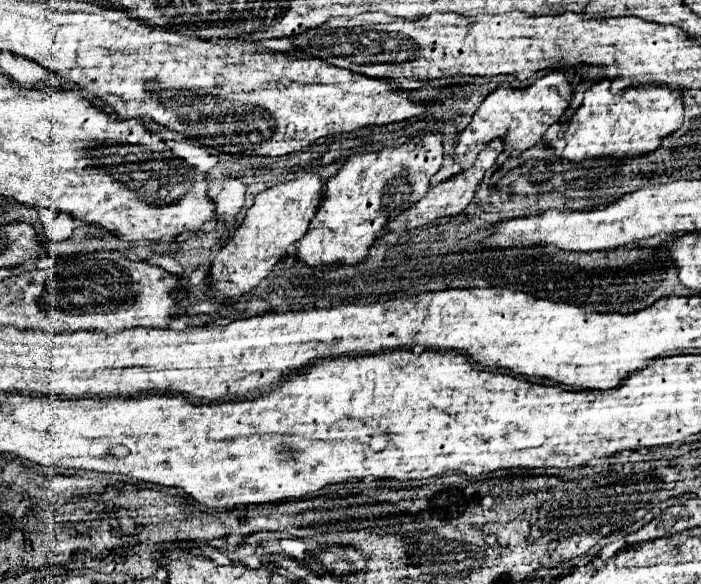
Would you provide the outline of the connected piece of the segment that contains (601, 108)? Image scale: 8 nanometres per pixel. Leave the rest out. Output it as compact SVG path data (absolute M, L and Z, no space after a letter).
M598 80L584 92L584 102L570 120L564 134L566 148L562 158L570 162L582 162L594 156L640 156L656 150L664 136L676 132L682 126L684 102L682 92L670 90L668 86L648 84L628 88L620 94L610 92L610 80Z

